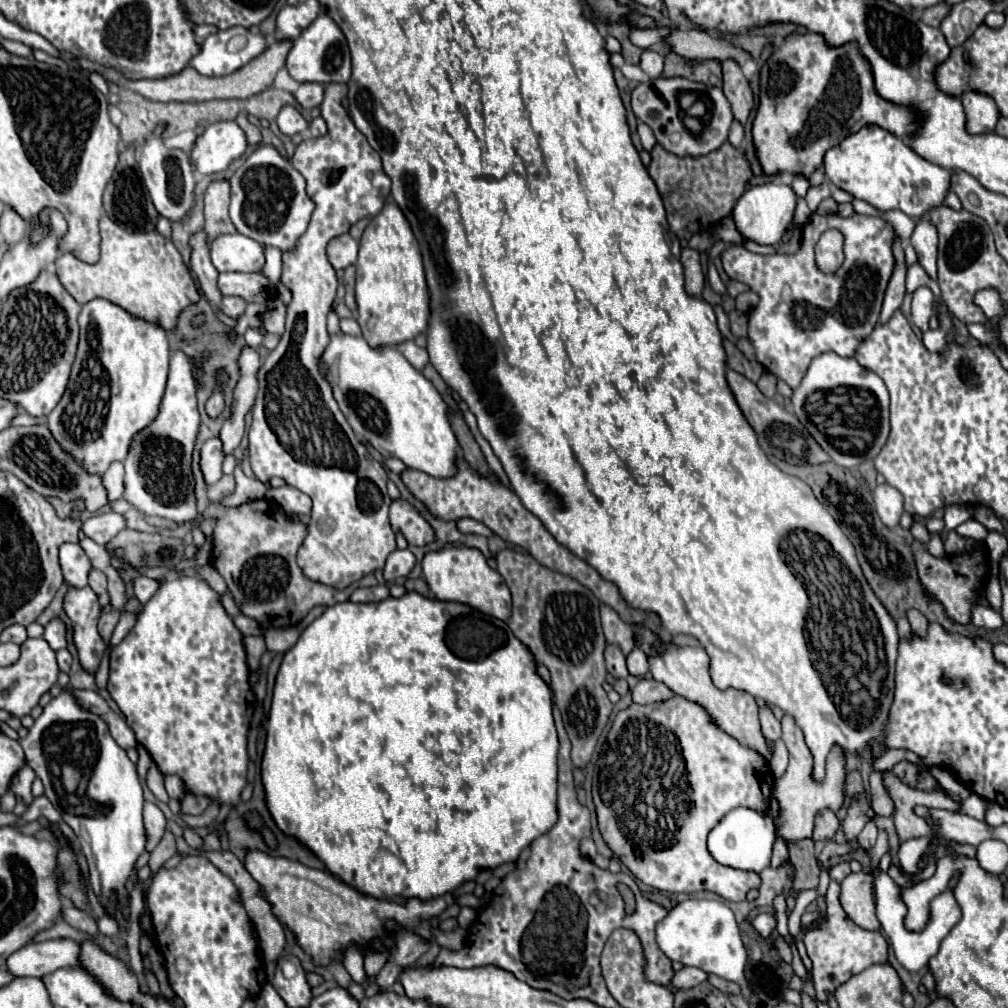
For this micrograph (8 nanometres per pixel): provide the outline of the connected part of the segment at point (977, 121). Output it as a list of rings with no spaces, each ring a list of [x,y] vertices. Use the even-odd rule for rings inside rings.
[[[962,92],[962,104],[968,116],[966,128],[970,134],[994,130],[1000,112],[990,96],[986,96],[984,92]]]

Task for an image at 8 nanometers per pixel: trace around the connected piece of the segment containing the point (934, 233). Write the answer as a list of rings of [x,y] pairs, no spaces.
[[[926,216],[916,224],[910,242],[912,242],[912,246],[914,246],[916,254],[918,254],[920,266],[922,266],[932,278],[936,278],[938,230],[934,228],[934,224],[930,224],[930,220],[926,220]]]

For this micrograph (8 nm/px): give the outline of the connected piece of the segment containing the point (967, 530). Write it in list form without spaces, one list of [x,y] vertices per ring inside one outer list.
[[[970,518],[970,520],[966,520],[966,522],[962,522],[962,524],[958,526],[958,534],[960,534],[960,536],[966,536],[966,538],[984,540],[986,534],[988,534],[988,530],[986,530],[978,520]]]

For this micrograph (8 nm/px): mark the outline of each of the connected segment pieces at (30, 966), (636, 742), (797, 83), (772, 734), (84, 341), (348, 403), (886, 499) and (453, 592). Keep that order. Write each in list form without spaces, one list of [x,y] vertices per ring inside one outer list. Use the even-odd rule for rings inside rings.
[[[58,938],[40,944],[26,944],[8,956],[6,968],[14,976],[22,978],[42,978],[58,968],[78,966],[80,946],[76,940]]]
[[[672,696],[670,700],[646,706],[630,704],[626,710],[618,712],[596,762],[592,782],[600,834],[638,880],[668,892],[708,890],[732,902],[744,900],[750,888],[760,886],[760,878],[754,872],[718,864],[706,848],[706,836],[732,808],[746,806],[762,812],[768,810],[770,790],[772,774],[766,768],[764,758],[718,730],[702,706],[688,702],[682,696]]]
[[[808,32],[790,36],[782,46],[774,48],[774,54],[760,72],[760,106],[752,126],[756,154],[766,174],[788,172],[808,178],[822,166],[822,156],[828,148],[866,124],[880,126],[896,138],[908,140],[920,122],[910,108],[886,102],[876,94],[870,64],[860,56],[856,44],[828,48],[820,34]],[[788,74],[794,84],[786,92]]]
[[[764,708],[760,710],[760,724],[762,724],[762,734],[768,742],[776,742],[782,738],[782,728],[780,728],[780,722],[774,718],[774,714],[770,712],[770,708]]]
[[[102,298],[82,306],[78,324],[80,344],[70,382],[62,400],[48,416],[48,428],[62,450],[70,452],[70,456],[74,456],[74,460],[78,460],[86,472],[102,476],[112,462],[126,460],[126,452],[130,452],[130,440],[134,440],[134,436],[146,428],[154,416],[158,416],[158,404],[162,402],[168,374],[168,336],[162,328],[138,320],[120,306]]]
[[[338,334],[332,336],[330,346],[324,352],[324,366],[326,378],[332,384],[334,398],[340,404],[348,424],[356,432],[356,436],[370,442],[384,458],[400,458],[408,468],[426,472],[432,478],[452,478],[458,472],[458,458],[460,458],[460,444],[450,426],[448,406],[432,386],[432,382],[418,372],[398,348],[382,346],[370,348],[364,338]]]
[[[888,484],[876,486],[876,490],[874,490],[874,504],[876,504],[880,520],[888,528],[898,526],[904,508],[902,508],[902,494],[896,488],[892,488]]]
[[[448,546],[438,552],[430,552],[422,560],[422,570],[434,598],[442,602],[470,604],[472,608],[478,608],[478,612],[486,616],[494,616],[502,622],[508,622],[512,608],[510,590],[502,580],[502,576],[486,564],[486,558],[482,556],[480,550],[464,546]]]

